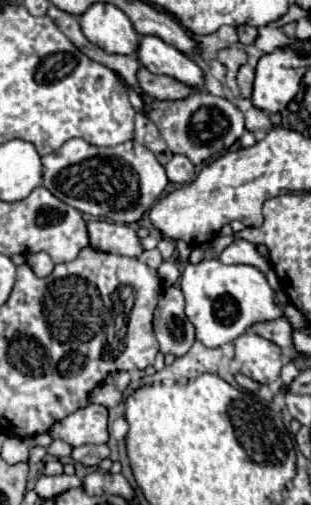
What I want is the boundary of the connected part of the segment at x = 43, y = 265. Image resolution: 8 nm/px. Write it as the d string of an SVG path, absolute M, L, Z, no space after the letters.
M45 252L29 254L29 256L27 256L27 264L29 264L29 268L31 268L39 278L49 276L51 270L53 270L53 266L55 266L53 260L49 258L49 254L45 254Z

